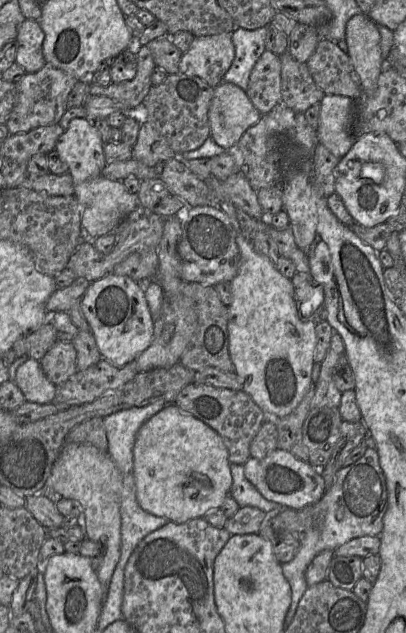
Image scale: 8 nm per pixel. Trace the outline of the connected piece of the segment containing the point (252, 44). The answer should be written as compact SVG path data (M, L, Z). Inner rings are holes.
M266 26L255 30L236 27L232 33L235 57L223 81L233 83L244 91L247 90L251 72L266 50L267 33Z

